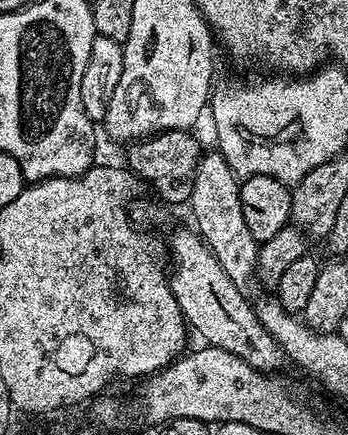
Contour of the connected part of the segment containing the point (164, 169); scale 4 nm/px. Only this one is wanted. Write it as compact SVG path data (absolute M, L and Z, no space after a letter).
M173 129L163 133L155 133L153 137L143 137L129 146L125 164L139 182L154 188L154 193L162 201L170 205L185 206L192 195L192 183L196 179L198 160L203 155L203 146L198 146L193 132L184 129Z

